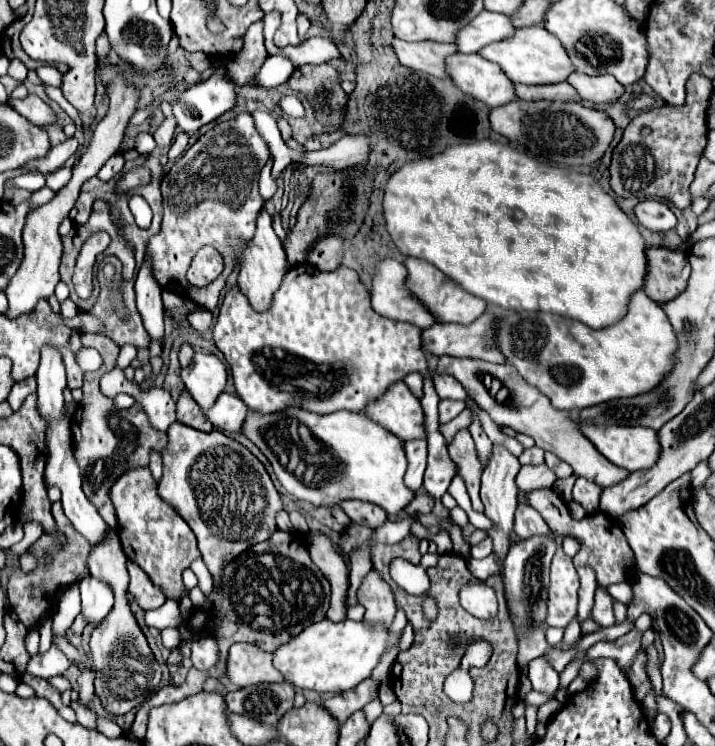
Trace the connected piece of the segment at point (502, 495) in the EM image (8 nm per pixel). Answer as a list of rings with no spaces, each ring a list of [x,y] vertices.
[[[493,444],[491,450],[491,458],[483,470],[481,476],[481,500],[485,504],[485,516],[489,516],[495,524],[495,528],[489,530],[489,536],[493,538],[493,546],[495,546],[495,554],[503,560],[507,550],[509,550],[509,532],[513,530],[513,514],[515,514],[515,506],[517,506],[517,486],[515,486],[515,476],[519,472],[521,464],[519,460],[505,448],[505,446],[497,446]]]

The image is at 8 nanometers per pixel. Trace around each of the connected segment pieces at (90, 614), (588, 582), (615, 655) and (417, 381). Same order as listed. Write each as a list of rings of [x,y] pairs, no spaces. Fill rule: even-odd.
[[[85,578],[79,582],[81,588],[81,614],[89,626],[101,622],[113,606],[111,588],[103,586],[97,578]]]
[[[579,568],[577,574],[581,578],[581,588],[579,588],[579,622],[581,622],[581,620],[589,618],[589,612],[593,608],[597,582],[595,582],[595,572],[589,568]]]
[[[641,614],[635,622],[635,628],[631,632],[627,632],[625,636],[617,638],[617,640],[611,640],[611,642],[597,642],[593,644],[589,650],[587,650],[587,656],[585,658],[613,658],[619,668],[625,672],[625,676],[629,676],[629,670],[631,670],[631,662],[635,660],[637,652],[641,650],[641,636],[645,630],[651,628],[651,616],[649,614]]]
[[[409,374],[405,378],[405,384],[411,388],[411,392],[417,396],[417,398],[423,398],[423,378],[419,374]]]

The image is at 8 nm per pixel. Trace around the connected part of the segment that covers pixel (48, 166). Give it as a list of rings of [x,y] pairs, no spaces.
[[[67,138],[63,144],[51,146],[49,152],[43,158],[35,158],[35,160],[29,160],[27,164],[23,164],[21,170],[51,174],[51,172],[59,170],[67,162],[67,158],[71,158],[75,152],[77,152],[77,140],[75,138]]]

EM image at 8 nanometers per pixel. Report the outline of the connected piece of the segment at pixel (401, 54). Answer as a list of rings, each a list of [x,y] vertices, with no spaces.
[[[399,38],[393,40],[393,48],[403,66],[427,72],[437,78],[449,78],[445,70],[445,58],[457,54],[455,44],[441,42],[403,42]]]

